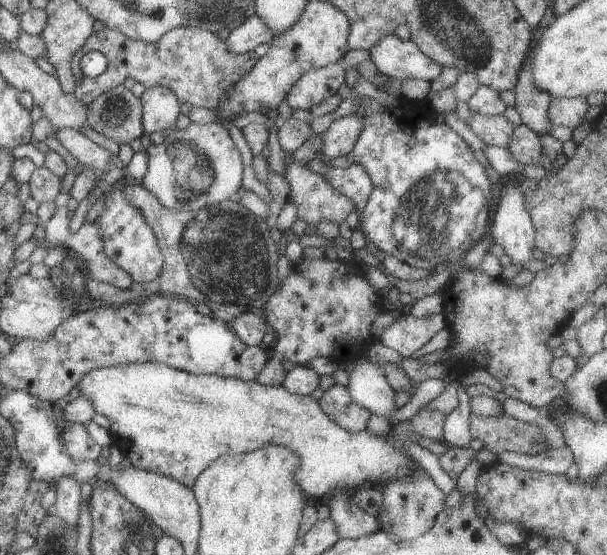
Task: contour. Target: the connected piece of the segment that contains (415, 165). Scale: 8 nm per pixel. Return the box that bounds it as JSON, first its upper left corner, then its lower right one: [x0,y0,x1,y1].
[350,76,497,274]

